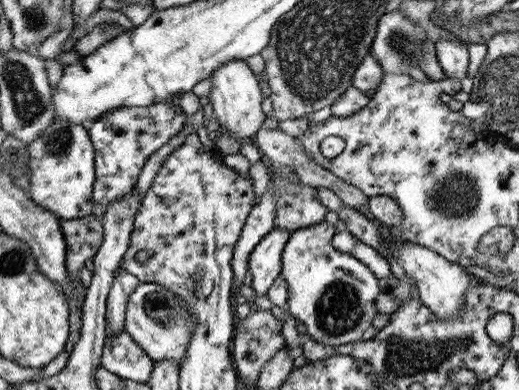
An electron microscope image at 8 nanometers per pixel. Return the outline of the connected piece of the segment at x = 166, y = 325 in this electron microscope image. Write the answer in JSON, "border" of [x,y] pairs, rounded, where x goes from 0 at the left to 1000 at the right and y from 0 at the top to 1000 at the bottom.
{"border":[[[270,726],[247,762],[239,821],[239,849],[295,928],[333,921],[349,944],[372,831],[360,790],[326,744],[303,728]]]}

